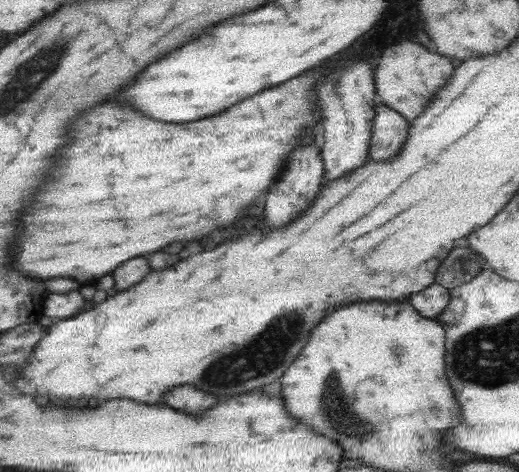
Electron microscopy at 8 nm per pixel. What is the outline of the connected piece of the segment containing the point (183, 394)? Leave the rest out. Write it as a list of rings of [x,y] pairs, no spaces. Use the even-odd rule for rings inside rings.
[[[183,386],[183,388],[173,388],[171,392],[167,392],[163,396],[163,402],[173,408],[173,410],[181,410],[183,414],[203,414],[205,410],[209,410],[211,406],[217,404],[217,398],[211,394],[203,394],[197,392],[191,386]]]

